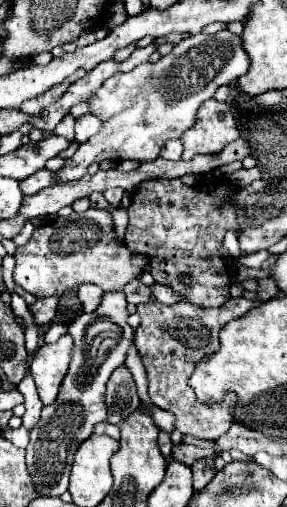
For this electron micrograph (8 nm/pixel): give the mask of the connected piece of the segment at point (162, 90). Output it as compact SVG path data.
M230 31L216 35L190 35L180 41L172 53L156 63L142 63L128 73L116 73L88 99L90 111L102 121L102 129L82 143L76 153L54 173L60 183L76 181L88 173L92 163L108 161L154 161L168 139L180 139L196 121L200 105L210 99L218 87L230 85L250 67L250 57L242 49L242 39Z

